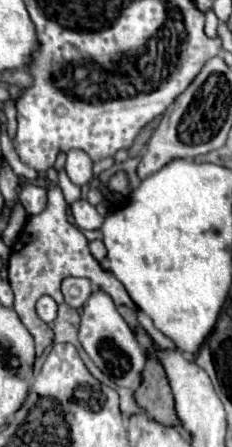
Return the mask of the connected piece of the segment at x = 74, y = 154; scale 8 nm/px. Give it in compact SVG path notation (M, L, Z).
M69 150L67 152L65 170L67 170L67 176L71 178L73 184L77 184L77 186L87 184L93 176L91 168L93 168L93 160L83 150Z

